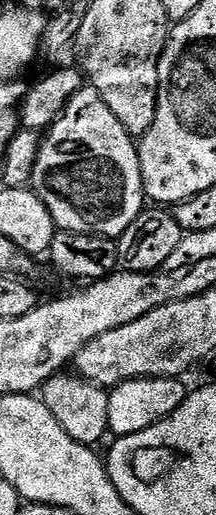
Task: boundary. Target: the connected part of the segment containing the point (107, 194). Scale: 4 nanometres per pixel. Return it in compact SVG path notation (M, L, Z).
M90 86L74 93L56 120L43 133L34 162L30 189L49 211L61 232L118 238L145 207L144 183L140 178L140 156L134 137L110 114L106 102Z

